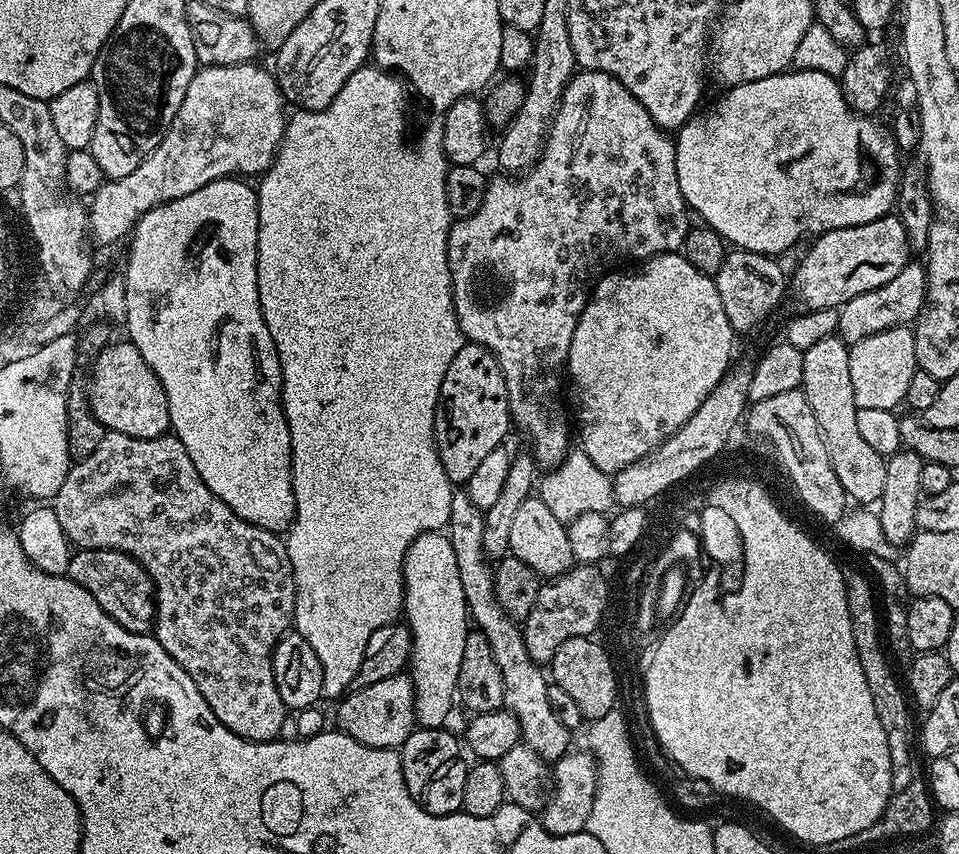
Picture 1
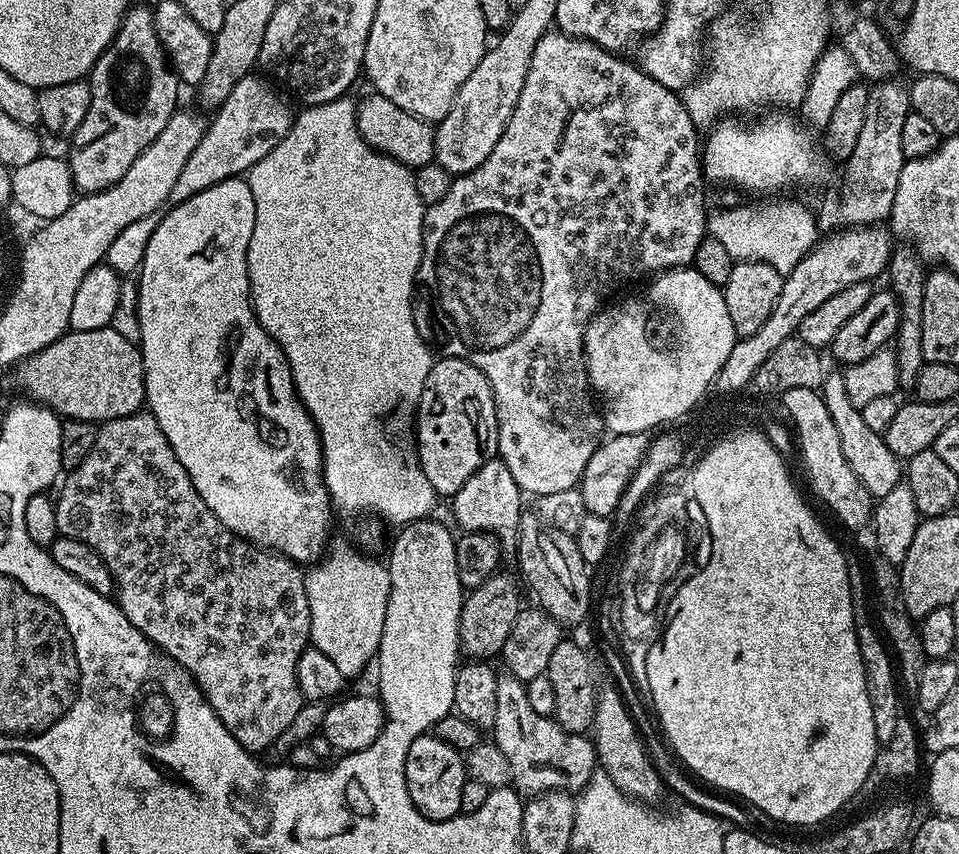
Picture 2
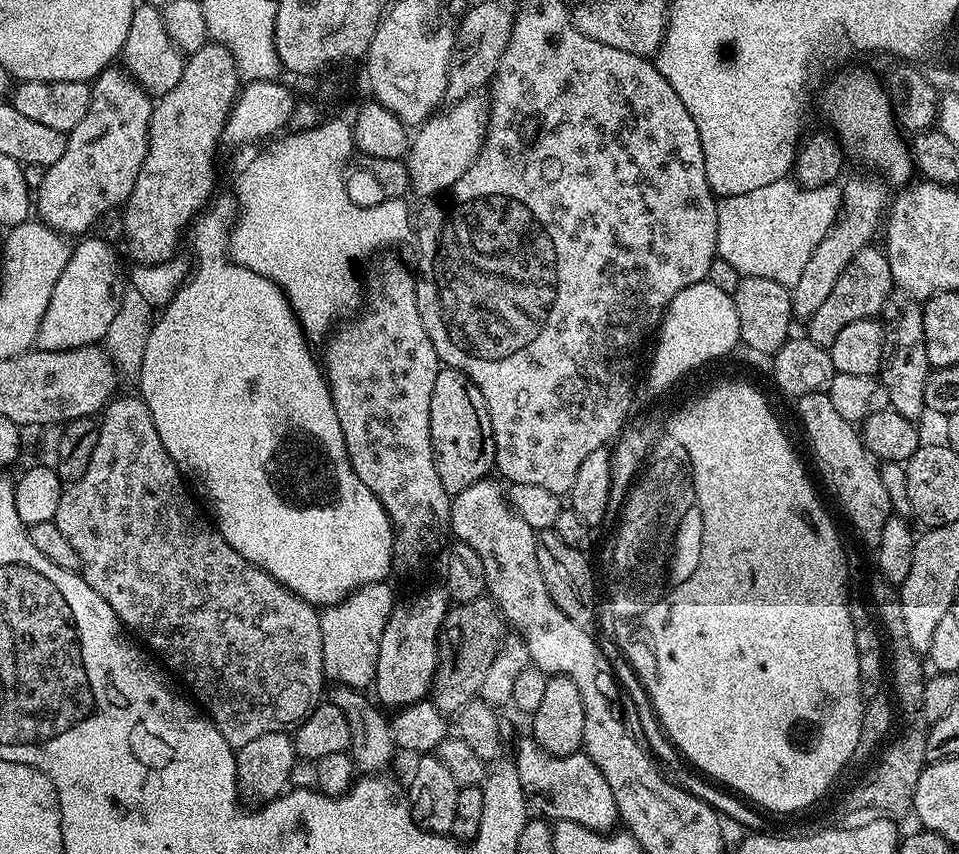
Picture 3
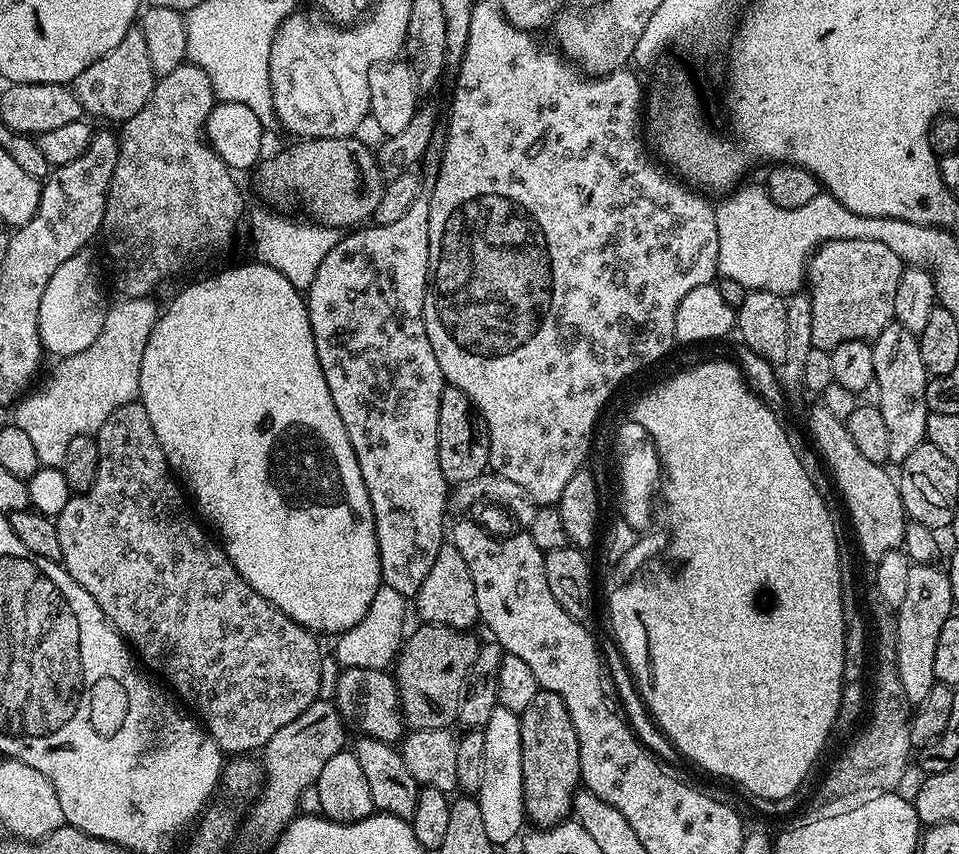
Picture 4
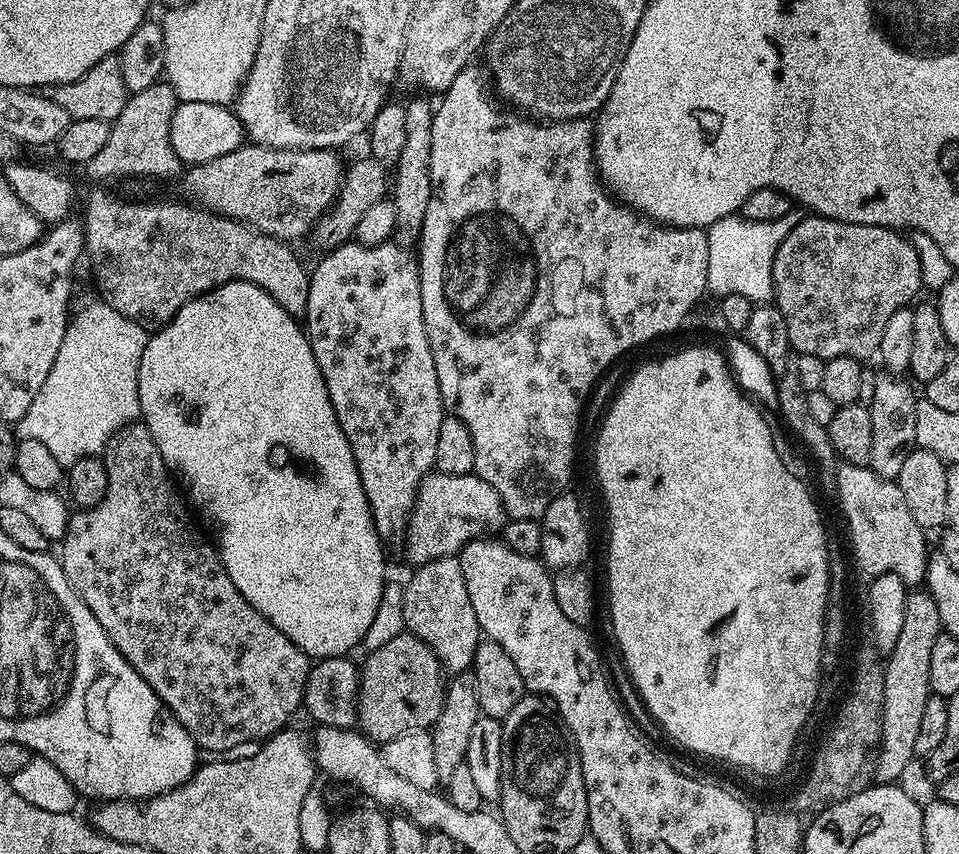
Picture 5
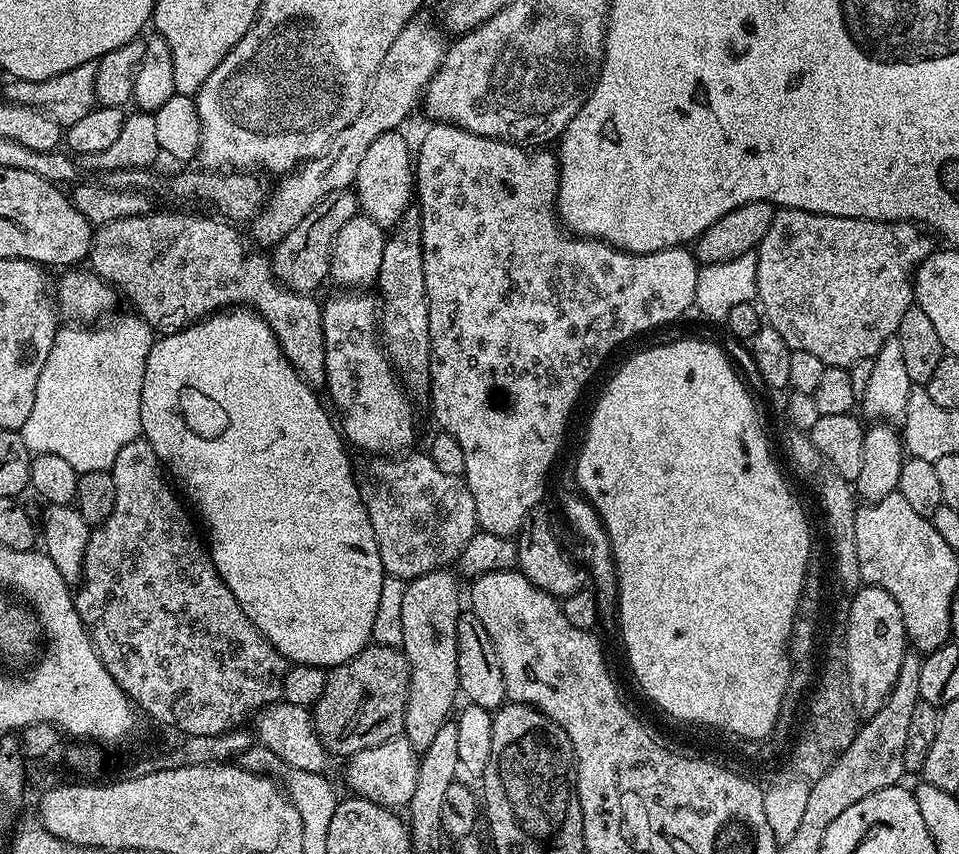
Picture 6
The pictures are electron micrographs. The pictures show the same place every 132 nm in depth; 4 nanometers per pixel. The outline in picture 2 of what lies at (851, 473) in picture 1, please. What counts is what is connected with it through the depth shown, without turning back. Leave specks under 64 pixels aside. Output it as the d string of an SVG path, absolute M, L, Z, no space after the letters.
M829 371L824 378L822 395L826 402L826 410L830 410L830 418L834 418L834 426L838 426L838 438L842 441L842 452L850 462L854 474L873 498L879 498L902 484L902 460L896 456L890 446L886 446L883 435L866 426L861 409L850 402L850 394L846 394L846 382L839 371Z

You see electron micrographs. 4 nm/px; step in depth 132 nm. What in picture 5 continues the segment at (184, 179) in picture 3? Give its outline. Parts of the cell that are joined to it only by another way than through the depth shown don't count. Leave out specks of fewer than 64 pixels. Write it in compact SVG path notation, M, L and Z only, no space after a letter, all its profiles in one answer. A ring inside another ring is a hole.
M157 82L129 95L122 114L111 121L110 138L99 154L94 154L92 164L108 164L120 176L172 176L182 168L181 160L171 146L170 124L178 105L172 85ZM180 168L180 169L179 169ZM96 188L88 196L88 209L82 215L82 223L84 225L84 246L86 249L86 260L92 263L92 276L96 279L96 288L100 291L99 299L103 303L110 305L114 310L118 310L118 314L126 314L126 318L130 318L134 322L145 326L163 326L174 318L174 314L178 314L178 310L182 310L182 306L186 306L186 302L190 302L194 298L198 298L202 294L206 294L210 290L214 290L218 286L228 284L231 280L245 280L254 286L258 286L262 290L266 290L272 297L279 302L282 310L289 312L291 316L297 318L303 317L306 310L306 302L310 298L310 275L309 269L304 269L302 261L296 257L296 252L291 243L279 240L273 236L262 234L258 230L249 228L246 224L239 224L236 220L231 220L225 216L218 216L214 212L205 212L199 206L193 206L191 203L184 204L131 204L128 200L119 200L116 196L111 196L108 192Z

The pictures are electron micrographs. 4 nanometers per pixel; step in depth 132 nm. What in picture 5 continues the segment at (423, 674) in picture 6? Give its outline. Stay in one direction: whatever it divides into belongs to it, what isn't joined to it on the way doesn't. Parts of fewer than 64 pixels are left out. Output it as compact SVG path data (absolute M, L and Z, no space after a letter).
M456 556L434 558L434 562L421 564L413 572L416 573L404 584L402 598L405 629L434 650L445 673L469 671L482 633L470 603L470 593L466 591L466 578L462 578L459 559Z

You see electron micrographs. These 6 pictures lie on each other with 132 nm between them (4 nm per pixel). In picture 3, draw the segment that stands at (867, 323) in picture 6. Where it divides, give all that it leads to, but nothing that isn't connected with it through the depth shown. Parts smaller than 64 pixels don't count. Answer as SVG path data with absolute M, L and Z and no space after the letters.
M869 246L863 248L838 274L838 282L834 282L834 290L830 290L826 302L818 309L818 314L814 314L806 321L806 339L814 342L814 346L822 346L828 349L838 338L838 330L842 326L850 326L850 322L859 320L871 320L879 317L884 311L884 303L888 301L888 296L894 291L892 275L890 274L890 262L879 247Z

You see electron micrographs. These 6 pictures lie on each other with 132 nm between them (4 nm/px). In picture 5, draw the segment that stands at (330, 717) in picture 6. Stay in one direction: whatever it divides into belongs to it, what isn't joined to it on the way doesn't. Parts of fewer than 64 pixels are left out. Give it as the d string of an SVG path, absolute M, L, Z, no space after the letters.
M405 631L398 638L390 638L386 646L378 646L367 653L364 664L359 665L360 691L358 693L358 728L369 740L377 745L389 744L404 732L431 729L433 722L442 714L446 673L440 666L440 660L422 638L413 632Z

